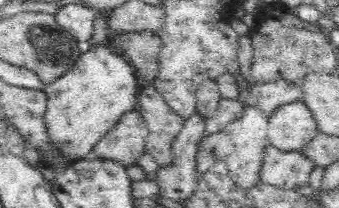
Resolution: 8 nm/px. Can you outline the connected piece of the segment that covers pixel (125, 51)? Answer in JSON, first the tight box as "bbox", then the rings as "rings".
{"bbox":[116,32,162,87],"rings":[[[119,32],[116,44],[123,56],[136,66],[136,78],[141,87],[152,84],[159,71],[158,58],[162,41],[153,32]]]}

